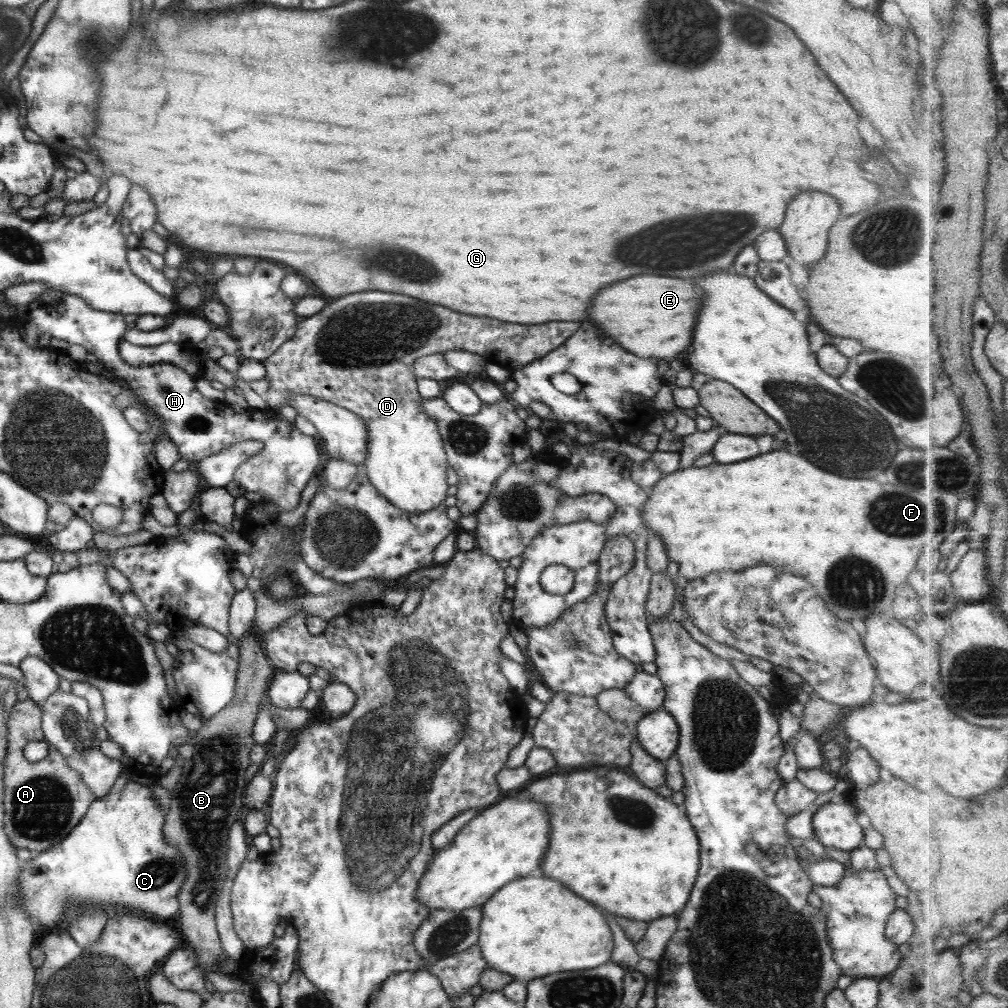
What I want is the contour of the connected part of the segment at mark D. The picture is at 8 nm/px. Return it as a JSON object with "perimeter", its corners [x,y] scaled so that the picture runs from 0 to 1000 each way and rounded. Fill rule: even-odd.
{"perimeter":[[[374,288],[344,292],[334,296],[326,304],[320,304],[314,312],[298,316],[293,321],[293,329],[289,331],[289,335],[277,341],[277,345],[269,353],[258,359],[263,365],[261,375],[266,381],[260,395],[264,405],[275,407],[281,401],[283,393],[289,395],[289,392],[307,392],[354,411],[364,423],[364,453],[359,467],[365,478],[388,501],[413,514],[416,509],[425,508],[439,500],[443,492],[444,458],[432,418],[422,413],[416,404],[418,394],[414,389],[408,366],[412,355],[443,347],[460,347],[477,353],[481,351],[481,355],[491,355],[493,351],[497,351],[497,347],[505,345],[504,367],[508,369],[551,347],[551,343],[561,339],[561,335],[564,335],[572,327],[572,323],[574,319],[543,319],[535,323],[515,323],[489,315],[469,315],[465,312],[453,312],[439,304],[430,304],[412,296],[386,290],[382,292]]]}

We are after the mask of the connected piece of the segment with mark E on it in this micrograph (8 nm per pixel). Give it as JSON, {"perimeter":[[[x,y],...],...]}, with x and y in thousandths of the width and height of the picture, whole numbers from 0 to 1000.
{"perimeter":[[[628,274],[594,288],[586,298],[584,315],[600,333],[610,333],[608,337],[612,341],[634,355],[666,356],[684,343],[691,308],[693,286],[689,286],[688,280],[654,274]]]}

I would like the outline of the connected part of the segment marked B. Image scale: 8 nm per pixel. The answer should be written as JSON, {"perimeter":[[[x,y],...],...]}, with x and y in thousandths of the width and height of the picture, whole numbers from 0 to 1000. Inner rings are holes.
{"perimeter":[[[251,619],[249,620],[249,626],[243,627],[241,632],[235,634],[235,637],[237,637],[237,661],[233,668],[231,690],[215,708],[206,712],[196,724],[188,728],[184,737],[176,740],[179,749],[176,757],[180,760],[180,769],[174,778],[168,804],[163,808],[162,817],[160,817],[162,834],[172,838],[178,844],[178,850],[182,852],[184,871],[182,871],[178,883],[176,883],[178,919],[184,936],[193,945],[195,960],[201,965],[203,973],[203,968],[206,965],[216,962],[216,957],[222,948],[219,938],[217,938],[215,924],[213,924],[212,905],[213,896],[215,890],[217,890],[217,882],[221,880],[223,870],[225,870],[225,857],[223,857],[223,854],[225,854],[225,840],[227,840],[227,837],[225,837],[226,823],[233,815],[233,813],[238,811],[240,804],[243,803],[240,791],[245,776],[243,776],[241,768],[243,763],[250,758],[247,752],[247,746],[249,746],[249,741],[252,739],[249,724],[257,706],[257,695],[263,688],[265,679],[273,665],[260,645],[260,638],[253,630]]]}

